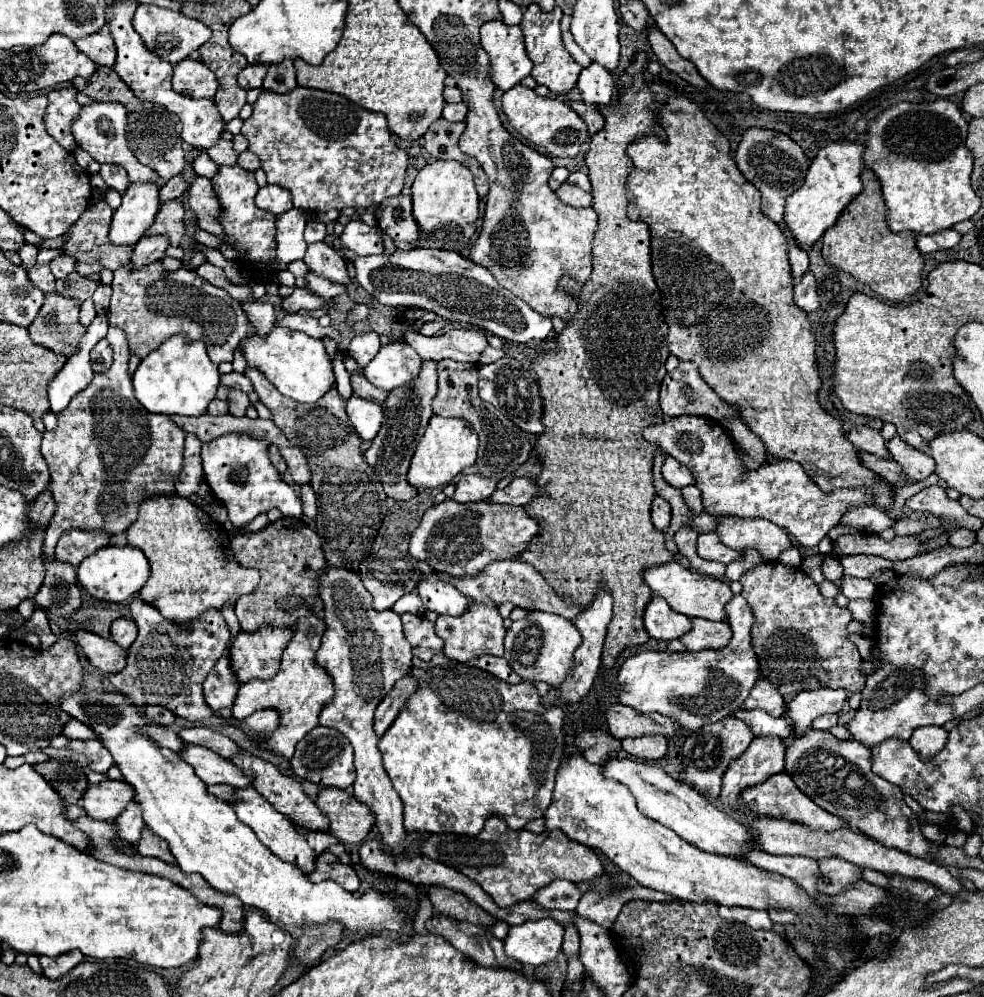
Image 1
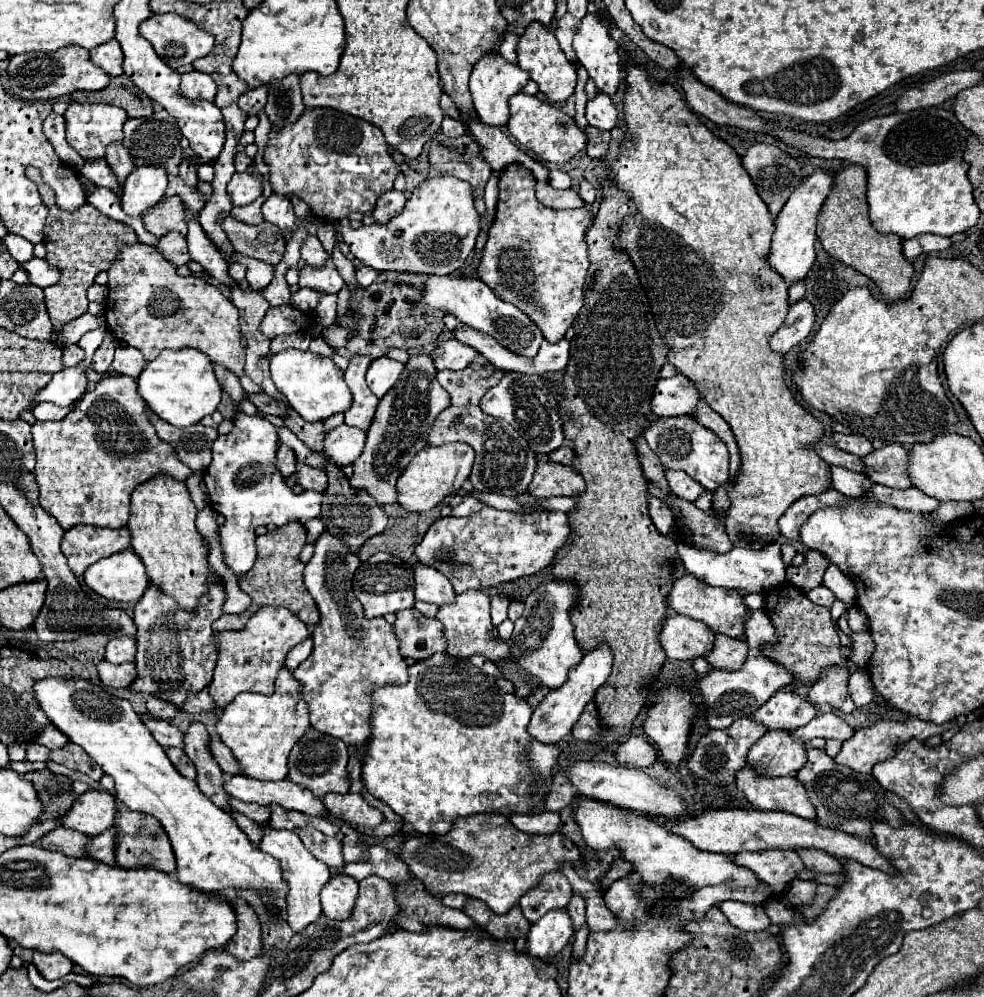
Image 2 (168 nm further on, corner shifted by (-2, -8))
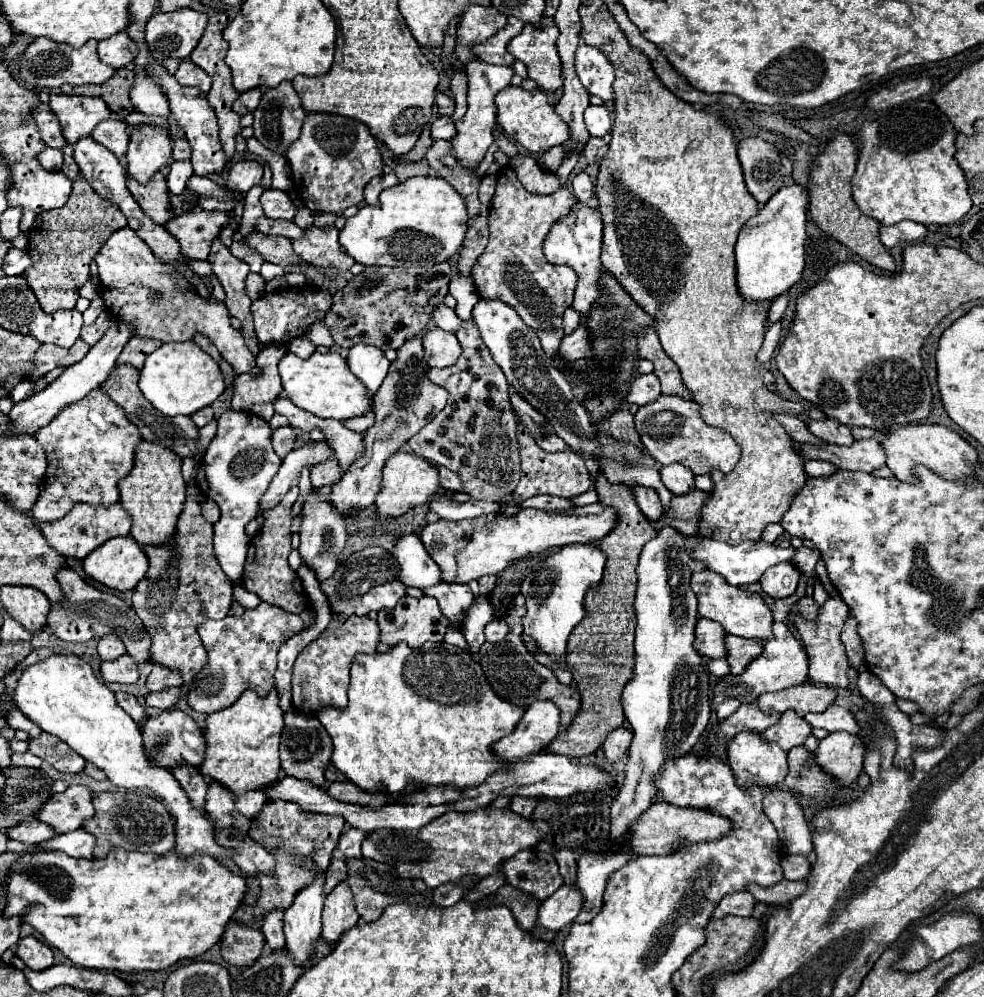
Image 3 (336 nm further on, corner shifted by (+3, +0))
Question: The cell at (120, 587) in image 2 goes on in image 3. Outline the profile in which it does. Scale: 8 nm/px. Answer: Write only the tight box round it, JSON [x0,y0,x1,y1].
[82,536,148,592]

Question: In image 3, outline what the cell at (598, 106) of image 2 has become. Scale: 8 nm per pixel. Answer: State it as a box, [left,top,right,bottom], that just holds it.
[584,104,612,136]

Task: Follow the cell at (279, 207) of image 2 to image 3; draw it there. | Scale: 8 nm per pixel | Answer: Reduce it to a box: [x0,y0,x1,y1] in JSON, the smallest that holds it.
[260,190,296,220]

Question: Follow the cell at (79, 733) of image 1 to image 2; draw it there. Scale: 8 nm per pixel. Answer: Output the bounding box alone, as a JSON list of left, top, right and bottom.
[35,726,67,750]

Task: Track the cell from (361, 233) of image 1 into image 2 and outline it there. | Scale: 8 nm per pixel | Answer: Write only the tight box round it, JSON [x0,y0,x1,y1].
[337,176,479,274]

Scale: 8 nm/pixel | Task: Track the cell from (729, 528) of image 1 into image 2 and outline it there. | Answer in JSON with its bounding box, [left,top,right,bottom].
[665,470,703,502]

